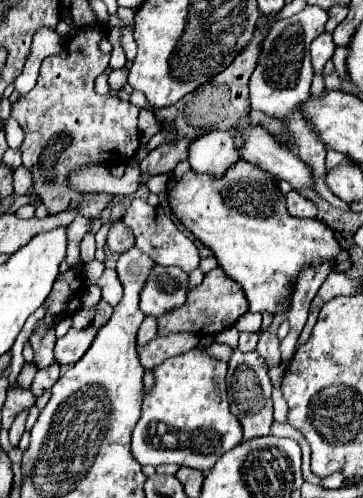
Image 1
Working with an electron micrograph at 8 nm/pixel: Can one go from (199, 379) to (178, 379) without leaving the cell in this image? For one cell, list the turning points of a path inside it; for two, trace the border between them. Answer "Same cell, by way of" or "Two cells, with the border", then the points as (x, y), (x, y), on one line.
Same cell, by way of (188, 382)

